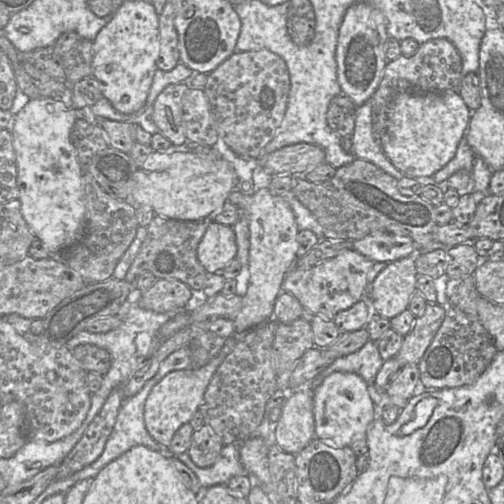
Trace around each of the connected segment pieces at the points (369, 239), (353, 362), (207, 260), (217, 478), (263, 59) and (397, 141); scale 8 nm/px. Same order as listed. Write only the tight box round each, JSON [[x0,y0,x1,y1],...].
[[352,232,416,263],[288,340,384,395],[197,221,237,274],[176,442,249,488],[203,50,290,158],[379,91,471,177]]

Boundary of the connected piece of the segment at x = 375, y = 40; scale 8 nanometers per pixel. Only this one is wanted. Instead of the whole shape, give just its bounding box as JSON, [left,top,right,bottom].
[336,2,388,107]

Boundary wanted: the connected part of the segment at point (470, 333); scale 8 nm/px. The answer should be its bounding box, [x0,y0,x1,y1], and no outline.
[418,305,498,389]

